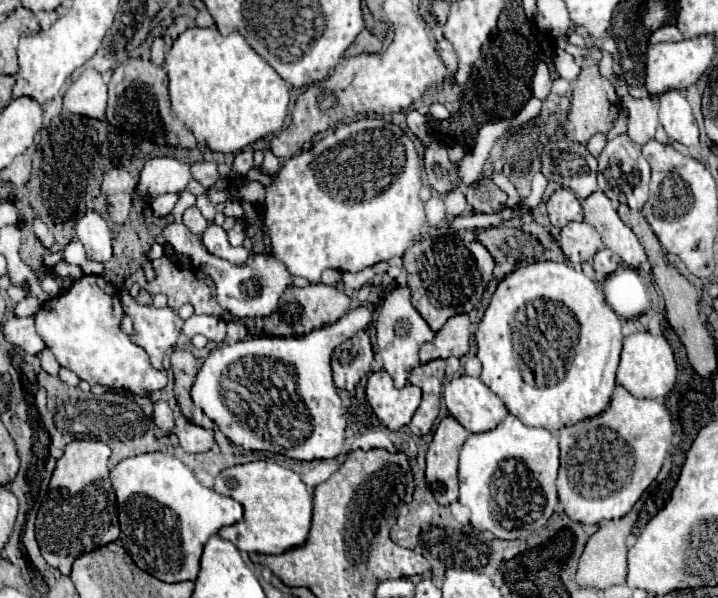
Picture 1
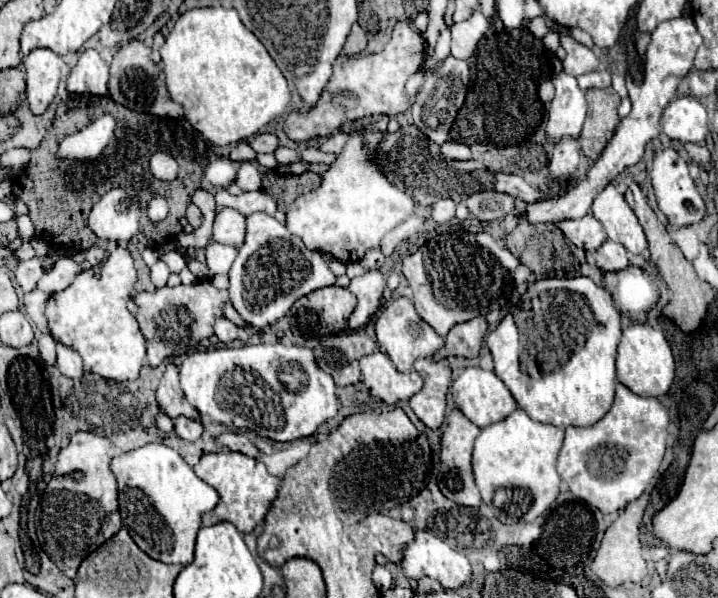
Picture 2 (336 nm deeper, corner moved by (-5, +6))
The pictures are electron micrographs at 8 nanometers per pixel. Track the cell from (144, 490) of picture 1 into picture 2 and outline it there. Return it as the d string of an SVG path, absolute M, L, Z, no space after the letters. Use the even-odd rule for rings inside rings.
M146 444L116 456L112 472L118 478L122 522L138 548L166 564L190 564L196 534L202 526L200 518L218 504L218 492L200 480L176 450L164 444Z

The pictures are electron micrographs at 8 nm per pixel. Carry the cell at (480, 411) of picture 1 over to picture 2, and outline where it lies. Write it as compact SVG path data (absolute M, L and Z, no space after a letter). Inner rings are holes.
M466 368L452 382L450 394L452 394L456 406L464 412L464 416L468 420L472 420L478 428L486 428L486 426L490 426L494 422L500 422L518 408L514 396L506 388L506 384L494 372L488 372L488 370L482 370L482 368Z

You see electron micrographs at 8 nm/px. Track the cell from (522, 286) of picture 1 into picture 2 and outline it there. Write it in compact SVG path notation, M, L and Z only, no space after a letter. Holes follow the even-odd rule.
M546 278L540 282L534 282L528 288L532 294L538 294L542 302L544 314L554 314L554 336L558 338L558 370L554 374L542 374L540 380L530 378L526 372L520 370L520 340L518 340L518 328L514 324L512 314L506 314L504 320L498 324L496 330L488 334L488 348L494 356L494 372L496 376L508 386L512 396L516 398L518 406L538 422L554 424L554 426L592 426L610 410L614 400L614 386L616 386L616 346L620 342L622 330L620 330L620 312L616 310L612 296L608 290L596 286L590 278Z

